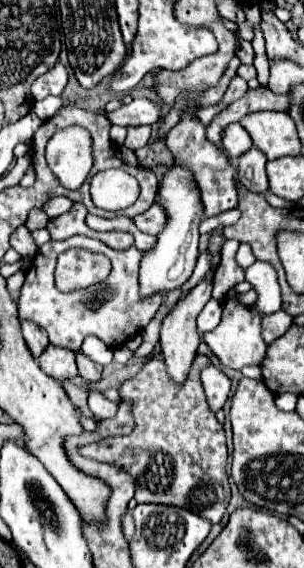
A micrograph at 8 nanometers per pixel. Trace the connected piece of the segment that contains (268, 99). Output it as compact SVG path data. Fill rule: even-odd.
M258 87L258 89L248 89L248 93L228 105L220 115L214 117L214 121L206 127L206 135L212 143L220 143L220 131L234 123L240 121L244 115L254 113L254 111L288 111L288 97L286 95L274 95L268 91L268 87Z

